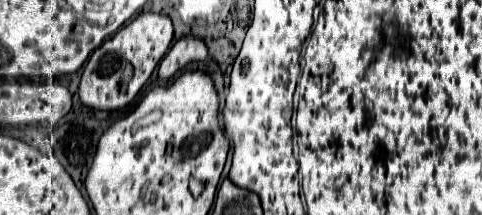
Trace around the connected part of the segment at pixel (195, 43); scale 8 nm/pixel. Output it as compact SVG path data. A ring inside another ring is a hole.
M191 34L181 36L173 44L173 48L165 54L165 58L161 60L161 64L159 64L159 76L163 80L169 80L185 64L199 62L199 60L205 60L205 58L207 58L207 44L201 38L191 36Z

